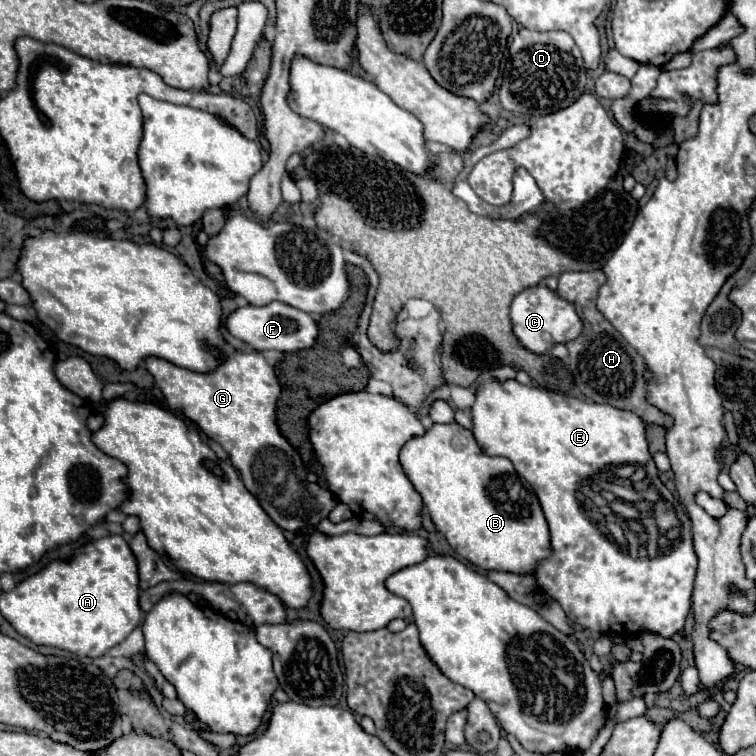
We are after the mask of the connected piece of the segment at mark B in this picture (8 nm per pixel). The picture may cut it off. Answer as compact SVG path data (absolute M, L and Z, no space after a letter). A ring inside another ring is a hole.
M456 422L434 424L424 436L410 438L400 450L404 474L424 500L434 526L446 536L450 546L468 562L484 570L506 570L516 574L534 572L536 564L550 554L548 524L530 484L514 470L512 462L502 456L484 454L472 432Z

